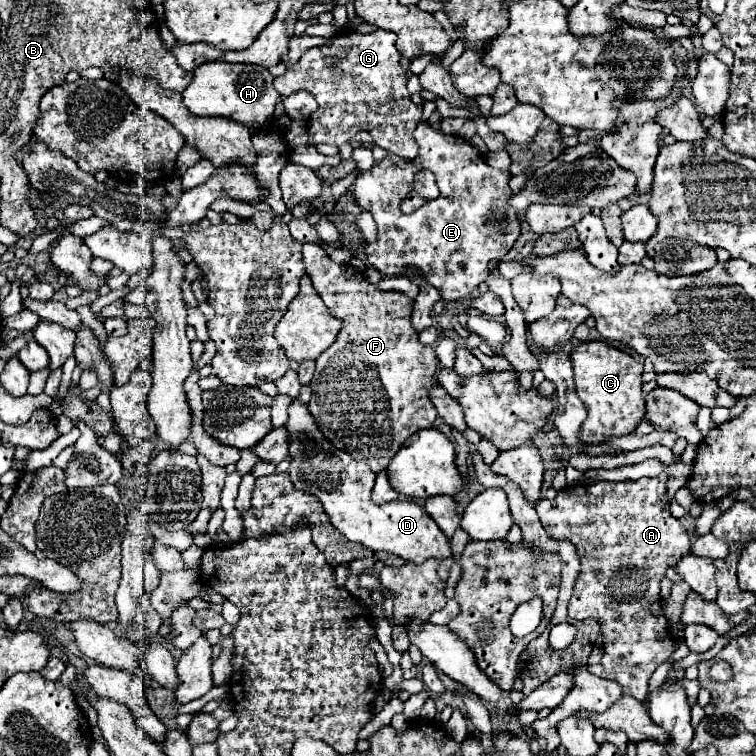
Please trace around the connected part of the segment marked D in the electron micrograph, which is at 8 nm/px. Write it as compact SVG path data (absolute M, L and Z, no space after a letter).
M297 399L289 407L287 429L291 433L289 455L295 457L289 477L295 489L303 489L319 497L333 527L337 527L349 541L357 541L373 551L393 553L405 561L413 561L415 565L423 565L427 559L445 561L453 557L449 537L443 535L435 521L417 503L407 499L383 505L373 503L369 495L377 474L365 461L355 461L349 453L331 445L309 415L307 405Z

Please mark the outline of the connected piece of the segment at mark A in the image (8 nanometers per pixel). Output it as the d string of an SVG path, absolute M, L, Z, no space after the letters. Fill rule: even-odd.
M659 475L641 481L585 483L567 487L559 491L555 499L541 499L535 505L545 531L553 539L571 539L583 553L585 569L581 569L581 577L587 581L579 577L583 589L573 589L569 617L593 617L601 621L603 677L617 681L623 695L631 695L639 701L647 697L647 681L653 671L669 661L677 649L669 623L659 609L659 581L665 577L667 567L675 565L675 561L691 549L689 533L669 511L667 481L667 475ZM633 567L635 583L611 583L619 581L619 575ZM615 599L619 599L619 603ZM663 639L665 643L671 639L667 643L671 647L661 647L659 641Z

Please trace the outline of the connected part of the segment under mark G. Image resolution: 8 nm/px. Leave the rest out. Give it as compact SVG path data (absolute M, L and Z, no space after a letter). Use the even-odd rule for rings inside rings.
M375 29L373 33L367 35L343 31L331 43L303 53L299 65L289 67L285 75L275 77L273 85L281 95L291 95L299 89L311 91L315 95L319 109L309 117L311 143L329 143L339 147L347 143L357 131L365 129L373 135L375 143L385 151L403 155L407 159L415 157L417 149L413 131L421 121L421 105L415 105L411 101L411 95L405 87L407 75L405 69L399 65L401 55L395 49L395 39L397 39L395 33L383 29ZM333 63L337 63L335 73L329 71ZM381 103L397 103L397 105L381 105Z

